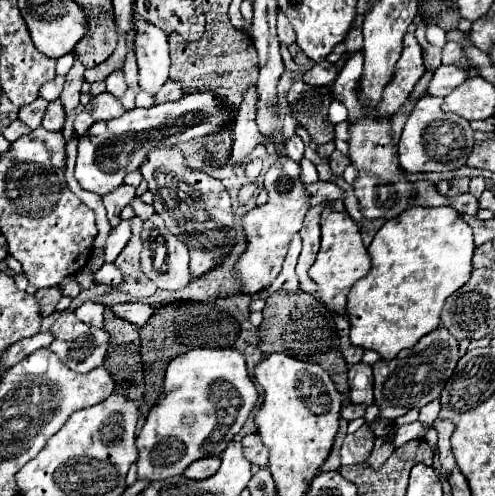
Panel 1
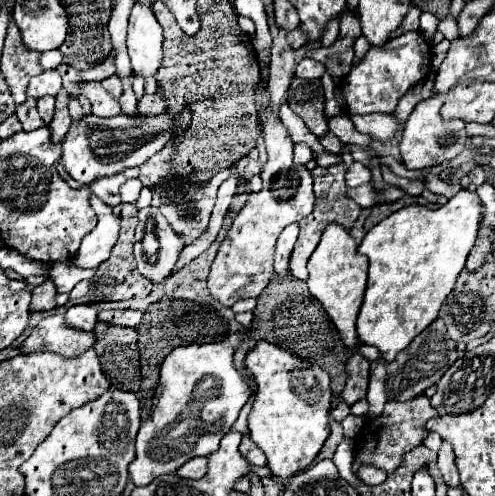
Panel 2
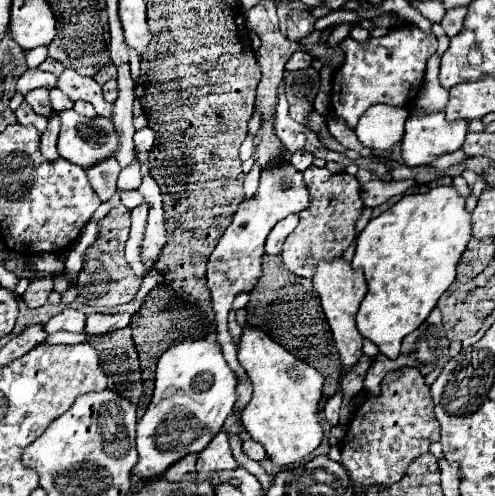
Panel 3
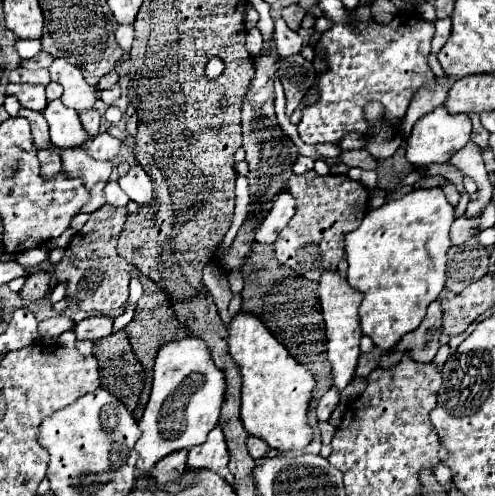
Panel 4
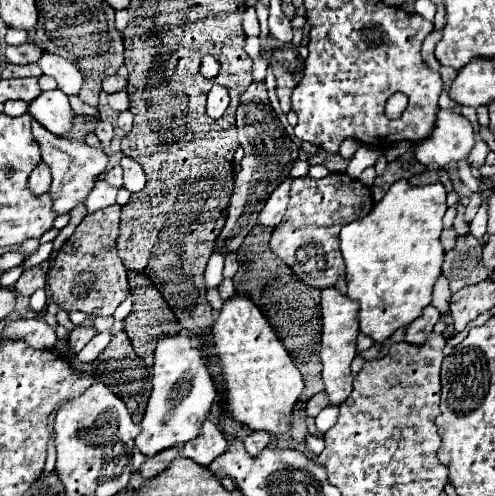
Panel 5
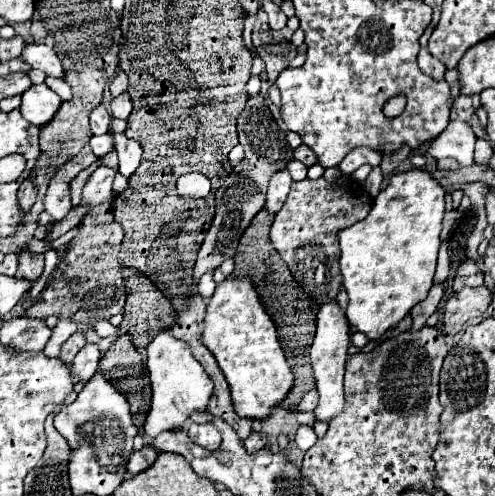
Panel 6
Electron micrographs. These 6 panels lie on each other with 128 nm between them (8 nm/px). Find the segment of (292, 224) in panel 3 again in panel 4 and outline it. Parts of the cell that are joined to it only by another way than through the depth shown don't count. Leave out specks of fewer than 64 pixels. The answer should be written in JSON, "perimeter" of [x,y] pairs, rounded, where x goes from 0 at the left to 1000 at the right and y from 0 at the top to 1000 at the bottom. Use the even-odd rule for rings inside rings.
{"perimeter":[[[582,383],[562,387],[549,403],[549,419],[537,427],[537,435],[517,456],[517,484],[529,492],[549,492],[562,468],[594,435],[594,415],[598,415],[598,403]]]}

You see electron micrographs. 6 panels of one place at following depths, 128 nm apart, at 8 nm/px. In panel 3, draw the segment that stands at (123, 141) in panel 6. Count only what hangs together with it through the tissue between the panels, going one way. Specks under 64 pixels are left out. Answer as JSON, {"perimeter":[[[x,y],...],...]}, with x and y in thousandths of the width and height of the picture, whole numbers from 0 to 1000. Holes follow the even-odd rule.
{"perimeter":[[[303,351],[287,359],[287,371],[279,375],[279,387],[291,395],[291,407],[299,415],[323,415],[323,419],[303,419],[303,423],[327,423],[327,391],[323,391],[323,379]],[[299,448],[295,472],[291,472],[291,492],[287,492],[287,528],[291,528],[295,544],[307,544],[315,516],[323,512],[331,492],[335,492],[335,472],[331,472],[327,448],[319,448],[319,452]]]}

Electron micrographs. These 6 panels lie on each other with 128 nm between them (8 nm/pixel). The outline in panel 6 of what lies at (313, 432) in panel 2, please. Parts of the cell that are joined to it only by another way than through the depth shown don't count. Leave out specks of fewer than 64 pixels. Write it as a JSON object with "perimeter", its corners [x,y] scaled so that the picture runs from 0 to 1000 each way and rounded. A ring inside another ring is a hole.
{"perimeter":[[[461,560],[436,573],[416,617],[408,690],[440,726],[440,738],[465,774],[473,827],[493,843],[537,843],[594,774],[590,742],[566,702],[558,657],[537,633],[505,560]]]}

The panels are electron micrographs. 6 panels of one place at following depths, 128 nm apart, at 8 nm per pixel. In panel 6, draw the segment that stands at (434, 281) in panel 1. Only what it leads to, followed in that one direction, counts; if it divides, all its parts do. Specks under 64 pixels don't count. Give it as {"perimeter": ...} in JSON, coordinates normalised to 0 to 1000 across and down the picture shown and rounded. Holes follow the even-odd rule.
{"perimeter":[[[861,343],[804,347],[788,359],[784,375],[760,395],[743,435],[691,468],[687,480],[687,548],[707,613],[699,621],[703,649],[747,685],[768,681],[788,657],[804,653],[844,609],[865,597],[877,565],[881,512],[889,500],[889,448],[897,435],[897,379]]]}

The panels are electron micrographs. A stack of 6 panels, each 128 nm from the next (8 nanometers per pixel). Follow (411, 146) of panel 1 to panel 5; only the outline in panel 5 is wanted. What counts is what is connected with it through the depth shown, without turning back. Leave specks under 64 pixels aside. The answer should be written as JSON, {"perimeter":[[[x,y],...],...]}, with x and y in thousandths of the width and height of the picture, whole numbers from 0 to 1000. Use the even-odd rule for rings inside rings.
{"perimeter":[[[889,222],[889,234],[881,234],[881,266],[857,290],[840,290],[840,319],[869,339],[893,339],[905,327],[941,323],[954,294],[954,250],[925,226]]]}

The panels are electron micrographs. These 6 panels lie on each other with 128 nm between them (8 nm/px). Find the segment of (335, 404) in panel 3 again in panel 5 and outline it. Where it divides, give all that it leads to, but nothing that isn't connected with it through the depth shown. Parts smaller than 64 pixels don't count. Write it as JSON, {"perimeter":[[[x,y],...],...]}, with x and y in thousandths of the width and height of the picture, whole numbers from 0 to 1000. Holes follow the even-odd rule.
{"perimeter":[[[646,790],[646,794],[634,794],[622,810],[618,810],[618,835],[622,839],[642,839],[642,831],[663,815],[659,798]]]}

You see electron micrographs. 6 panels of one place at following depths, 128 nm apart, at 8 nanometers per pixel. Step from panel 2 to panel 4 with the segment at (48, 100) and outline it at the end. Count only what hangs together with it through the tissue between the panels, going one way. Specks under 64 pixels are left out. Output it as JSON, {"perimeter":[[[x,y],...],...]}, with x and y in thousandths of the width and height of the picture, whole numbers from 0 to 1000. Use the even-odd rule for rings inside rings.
{"perimeter":[[[20,165],[12,173],[12,194],[32,194],[48,218],[61,218],[73,226],[85,226],[89,210],[97,210],[89,173],[81,169],[24,169]]]}

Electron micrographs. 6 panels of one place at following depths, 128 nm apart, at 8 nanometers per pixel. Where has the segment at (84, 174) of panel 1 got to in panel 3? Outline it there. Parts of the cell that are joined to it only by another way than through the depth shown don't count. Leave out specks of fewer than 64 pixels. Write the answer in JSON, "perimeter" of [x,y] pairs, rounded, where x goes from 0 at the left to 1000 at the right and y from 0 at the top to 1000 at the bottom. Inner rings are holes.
{"perimeter":[[[149,222],[113,226],[121,234],[125,258],[117,274],[117,306],[129,323],[178,339],[210,315],[226,315],[238,294],[238,274],[230,266],[222,238],[170,238]]]}

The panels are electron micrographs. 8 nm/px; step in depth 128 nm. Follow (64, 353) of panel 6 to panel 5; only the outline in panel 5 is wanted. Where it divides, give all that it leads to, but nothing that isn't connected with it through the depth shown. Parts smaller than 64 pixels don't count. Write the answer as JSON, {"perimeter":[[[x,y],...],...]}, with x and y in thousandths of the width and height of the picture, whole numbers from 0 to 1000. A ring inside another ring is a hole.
{"perimeter":[[[154,657],[141,677],[137,677],[137,694],[141,694],[141,706],[149,706],[154,714],[194,677],[194,665],[182,657]]]}

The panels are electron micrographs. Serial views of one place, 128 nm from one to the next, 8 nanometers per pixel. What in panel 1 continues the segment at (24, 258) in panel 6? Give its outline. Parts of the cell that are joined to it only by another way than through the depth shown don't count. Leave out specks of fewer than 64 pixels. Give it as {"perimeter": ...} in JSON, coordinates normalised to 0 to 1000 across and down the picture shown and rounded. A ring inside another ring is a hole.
{"perimeter":[[[109,577],[109,581],[81,581],[73,585],[69,597],[81,609],[81,637],[97,637],[113,625],[113,613],[125,601],[125,589],[117,577]]]}

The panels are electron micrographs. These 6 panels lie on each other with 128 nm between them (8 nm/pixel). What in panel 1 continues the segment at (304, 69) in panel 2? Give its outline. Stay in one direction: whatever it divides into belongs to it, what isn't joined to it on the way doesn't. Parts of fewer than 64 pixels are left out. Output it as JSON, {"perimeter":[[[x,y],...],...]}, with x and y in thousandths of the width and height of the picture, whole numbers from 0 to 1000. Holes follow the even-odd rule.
{"perimeter":[[[651,121],[651,125],[638,125],[626,141],[618,141],[610,149],[610,165],[626,169],[626,173],[663,173],[679,161],[679,137],[675,129],[667,129],[663,121]]]}

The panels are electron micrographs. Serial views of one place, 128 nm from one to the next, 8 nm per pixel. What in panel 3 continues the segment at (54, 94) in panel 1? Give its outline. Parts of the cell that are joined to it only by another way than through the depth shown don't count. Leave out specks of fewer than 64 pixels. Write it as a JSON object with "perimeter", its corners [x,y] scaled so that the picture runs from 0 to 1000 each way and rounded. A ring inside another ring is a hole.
{"perimeter":[[[53,141],[36,161],[32,161],[32,181],[40,190],[53,190],[69,177],[109,177],[113,173],[113,153],[105,145],[81,145],[81,141]]]}

